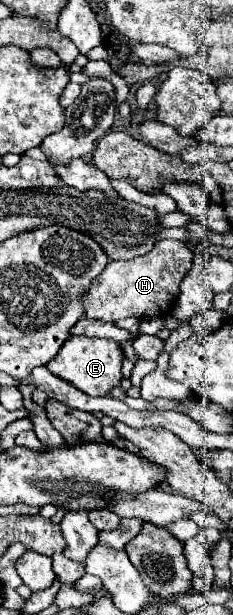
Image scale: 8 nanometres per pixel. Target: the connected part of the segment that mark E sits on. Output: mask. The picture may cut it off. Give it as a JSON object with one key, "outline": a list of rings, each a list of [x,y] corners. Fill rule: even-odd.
{"outline":[[[73,335],[65,341],[55,359],[47,363],[47,369],[65,381],[71,381],[77,389],[89,395],[109,395],[113,387],[117,387],[123,379],[123,349],[113,339],[89,339],[85,335]]]}

